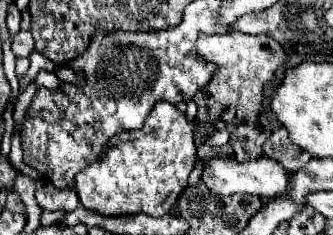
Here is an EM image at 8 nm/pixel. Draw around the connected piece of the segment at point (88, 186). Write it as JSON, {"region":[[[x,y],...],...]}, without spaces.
{"region":[[[156,104],[148,114],[148,120],[140,130],[128,130],[112,136],[104,152],[76,174],[76,194],[80,204],[86,210],[98,212],[100,216],[130,216],[130,214],[146,214],[146,216],[164,216],[176,206],[180,192],[188,186],[188,174],[192,172],[196,162],[196,146],[194,146],[194,130],[190,120],[172,104]]]}

